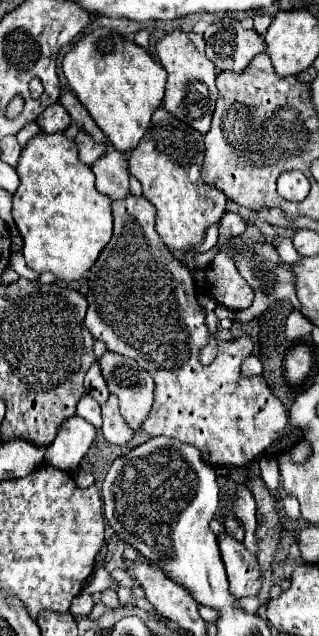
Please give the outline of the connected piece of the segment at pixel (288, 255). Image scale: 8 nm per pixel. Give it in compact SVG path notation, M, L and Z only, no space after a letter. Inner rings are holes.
M281 238L279 246L277 246L277 252L279 252L279 256L283 258L283 262L287 262L287 264L293 264L293 262L299 260L299 254L295 252L291 238Z

